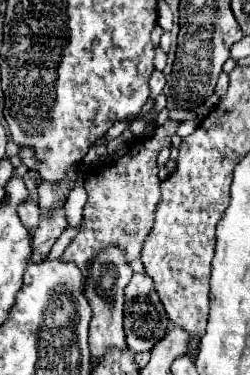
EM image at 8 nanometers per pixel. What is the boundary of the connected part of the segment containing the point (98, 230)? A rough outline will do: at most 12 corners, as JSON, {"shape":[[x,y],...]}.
{"shape":[[166,120],[86,178],[82,228],[62,256],[86,276],[98,250],[140,258],[160,200]]}

